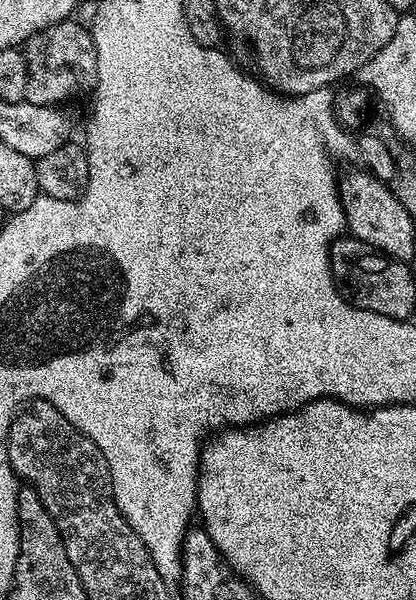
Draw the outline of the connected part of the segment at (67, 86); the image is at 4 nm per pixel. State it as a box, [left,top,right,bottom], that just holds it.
[21,19,97,106]

